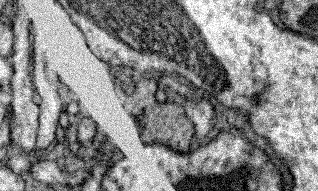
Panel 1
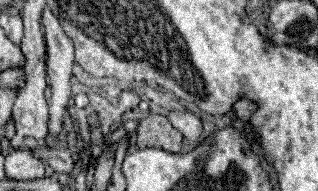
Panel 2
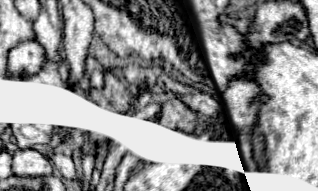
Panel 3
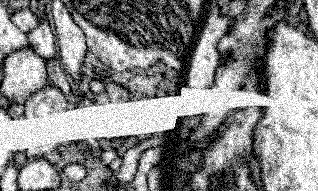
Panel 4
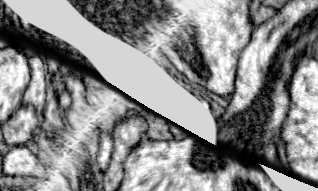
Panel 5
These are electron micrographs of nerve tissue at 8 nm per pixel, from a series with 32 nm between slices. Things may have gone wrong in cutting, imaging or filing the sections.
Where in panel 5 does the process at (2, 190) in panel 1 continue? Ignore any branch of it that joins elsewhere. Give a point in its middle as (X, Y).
(22, 161)

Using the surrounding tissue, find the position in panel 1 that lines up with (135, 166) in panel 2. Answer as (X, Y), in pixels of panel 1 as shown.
(130, 169)

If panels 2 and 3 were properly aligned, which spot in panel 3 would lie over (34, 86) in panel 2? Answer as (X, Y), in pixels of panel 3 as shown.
(49, 64)

